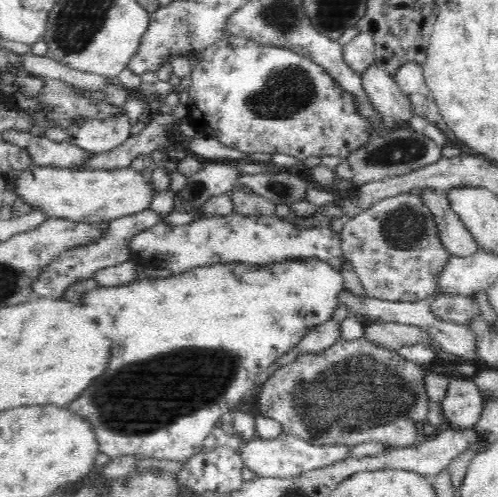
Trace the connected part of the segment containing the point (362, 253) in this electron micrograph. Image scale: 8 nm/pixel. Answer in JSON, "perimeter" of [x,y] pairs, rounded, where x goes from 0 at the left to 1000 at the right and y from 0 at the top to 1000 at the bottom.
{"perimeter":[[[811,388],[757,402],[743,419],[717,427],[691,443],[683,469],[685,503],[695,525],[725,567],[735,600],[777,608],[839,608],[871,592],[869,559],[892,539],[900,509],[880,481],[880,465],[869,455],[865,431],[849,414],[841,394]]]}

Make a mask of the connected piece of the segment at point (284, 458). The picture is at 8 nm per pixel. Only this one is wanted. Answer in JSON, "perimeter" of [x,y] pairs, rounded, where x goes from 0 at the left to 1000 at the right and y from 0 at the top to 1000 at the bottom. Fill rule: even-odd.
{"perimeter":[[[564,869],[558,881],[530,883],[512,879],[490,887],[478,903],[488,938],[524,960],[582,962],[608,950],[691,926],[703,915],[703,899],[691,895],[627,897],[598,877]]]}

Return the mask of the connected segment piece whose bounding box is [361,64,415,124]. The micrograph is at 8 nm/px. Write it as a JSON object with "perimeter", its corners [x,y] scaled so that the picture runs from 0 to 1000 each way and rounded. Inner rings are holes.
{"perimeter":[[[747,129],[725,149],[727,173],[749,215],[781,249],[815,249],[833,231],[825,205],[765,133]]]}

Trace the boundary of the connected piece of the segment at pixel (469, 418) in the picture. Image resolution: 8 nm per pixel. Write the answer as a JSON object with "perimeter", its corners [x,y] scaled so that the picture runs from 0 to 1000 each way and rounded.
{"perimeter":[[[902,757],[900,789],[884,809],[896,855],[912,863],[952,863],[966,839],[968,803],[948,761]]]}

